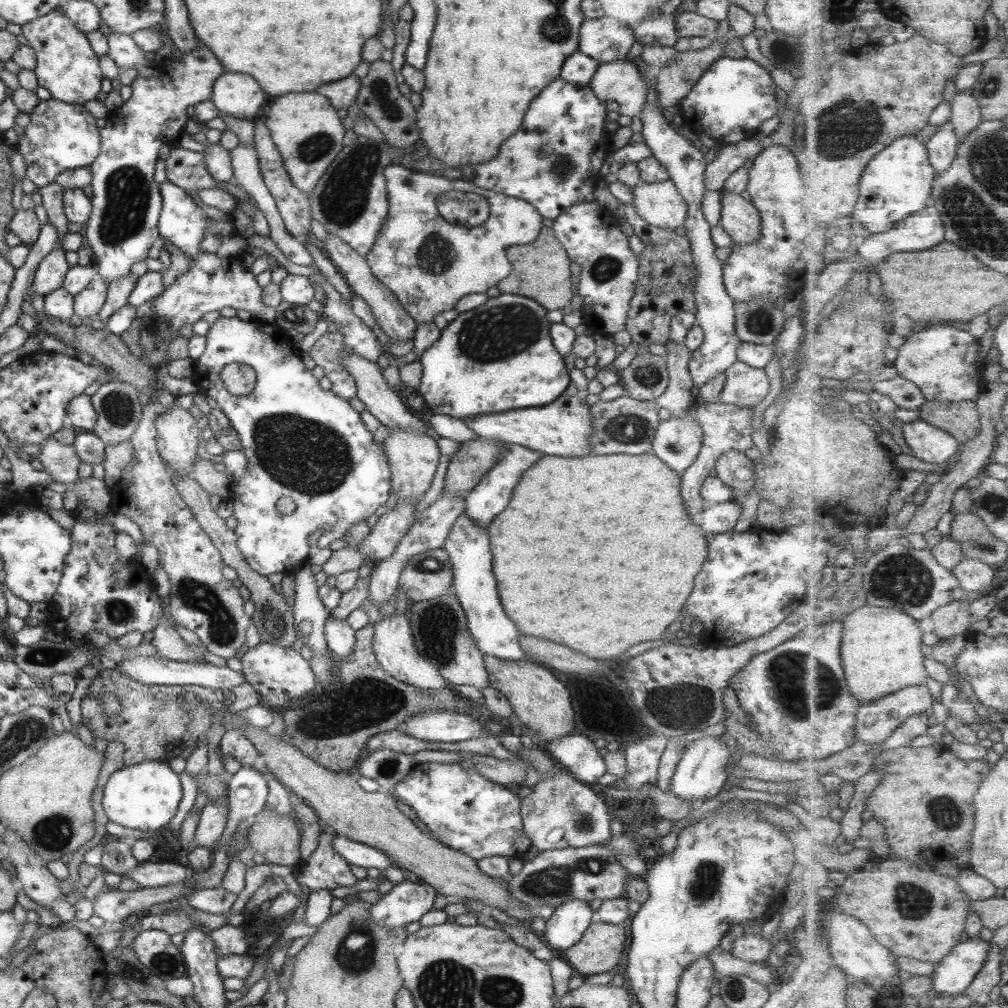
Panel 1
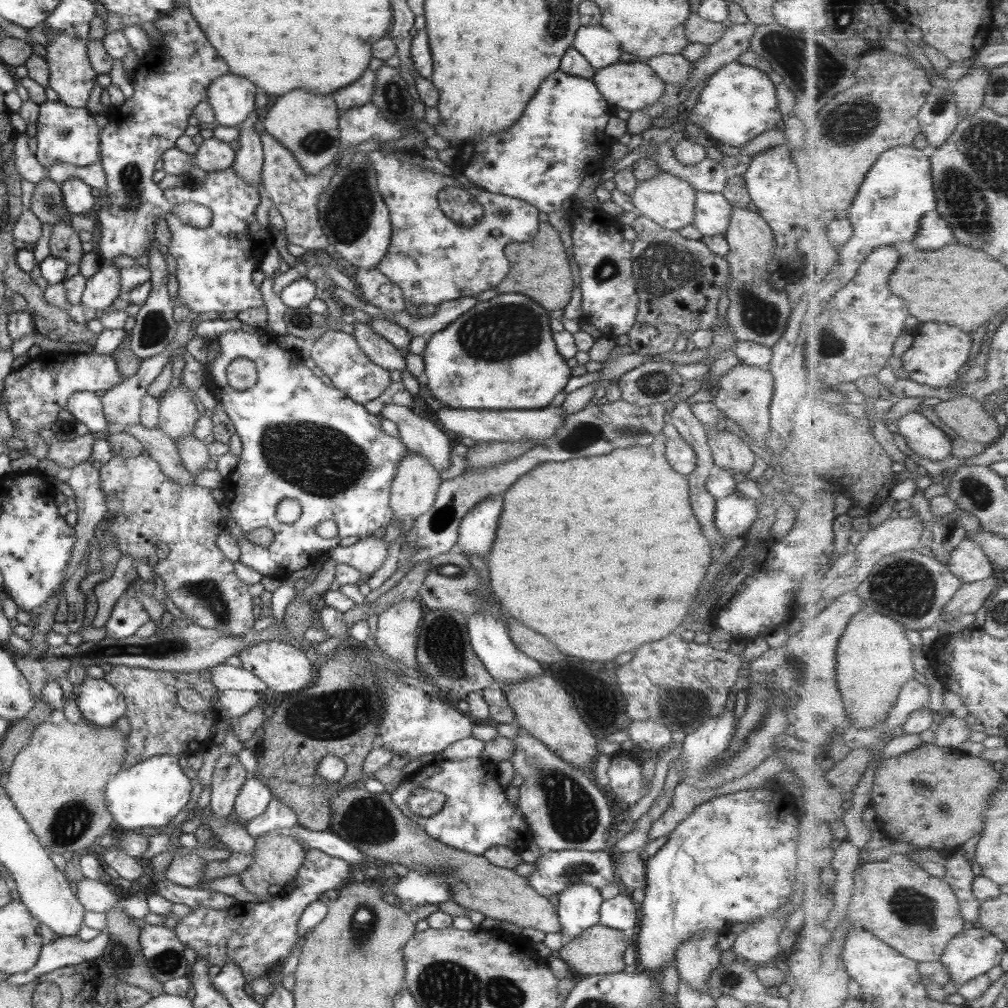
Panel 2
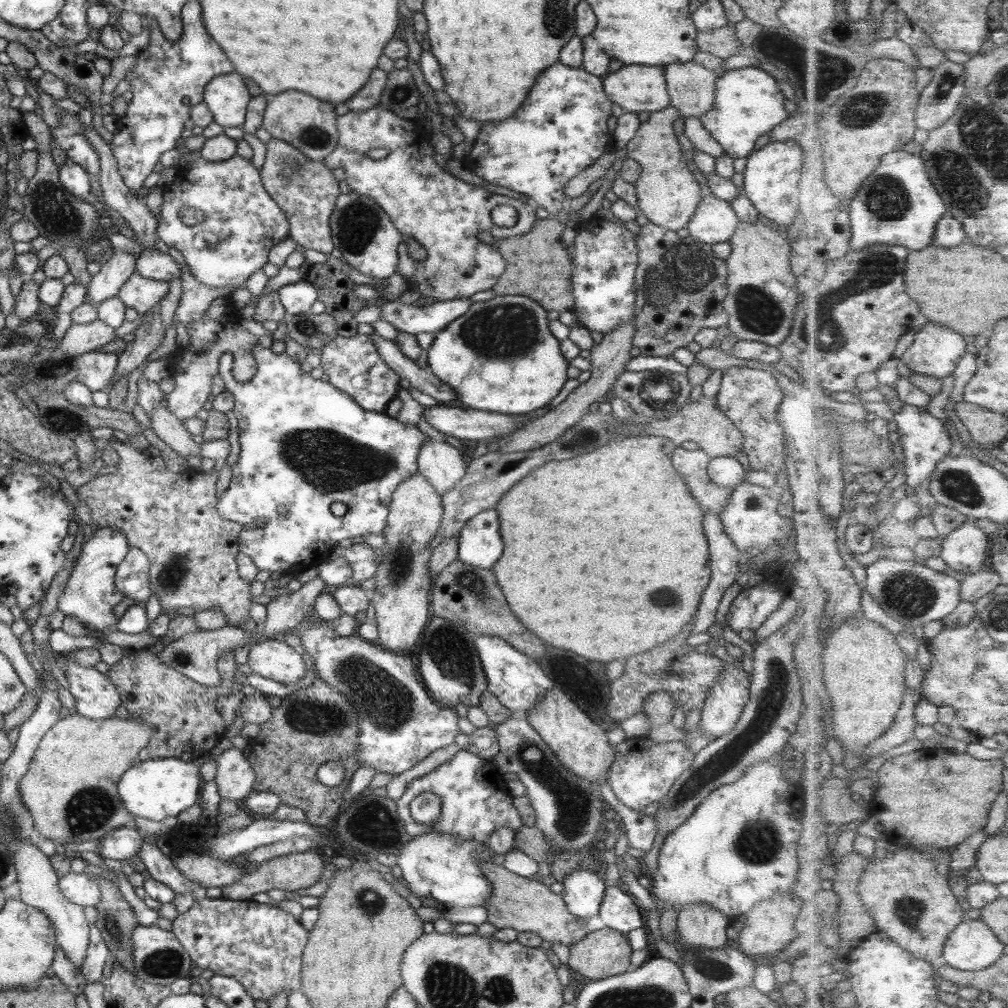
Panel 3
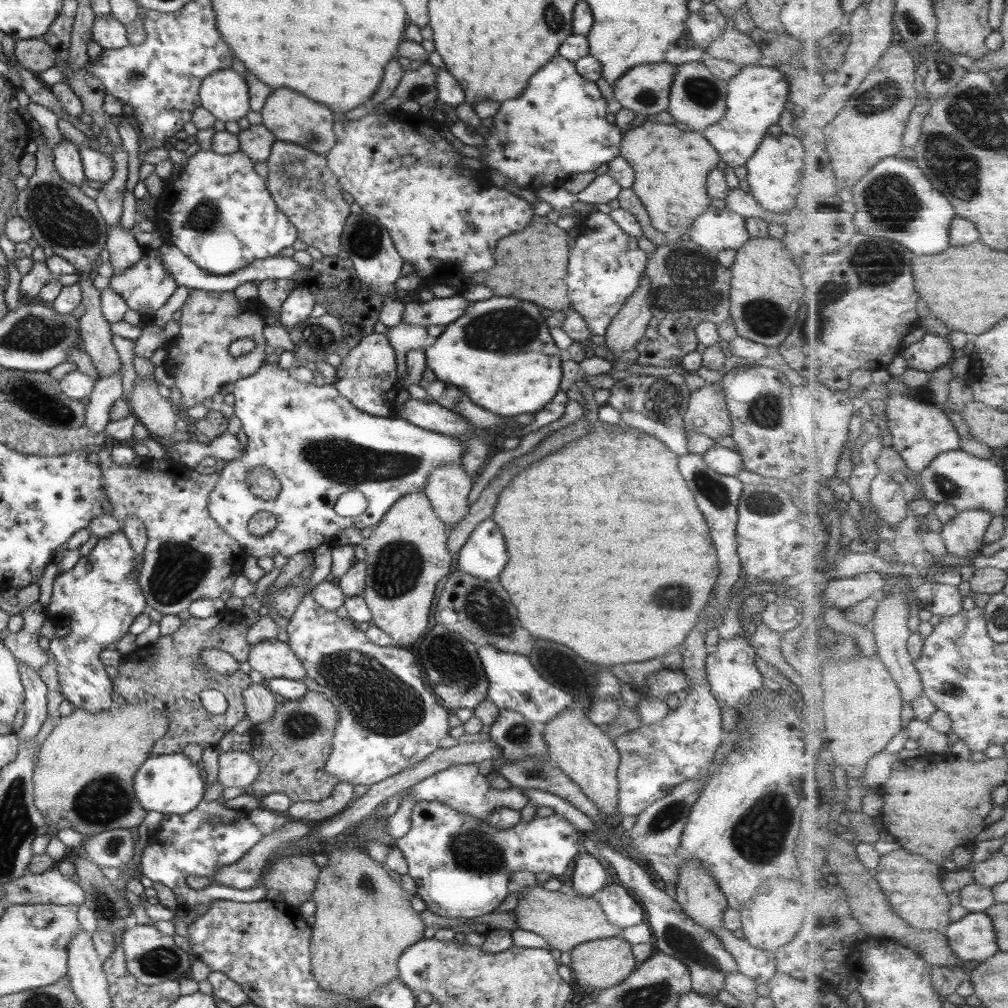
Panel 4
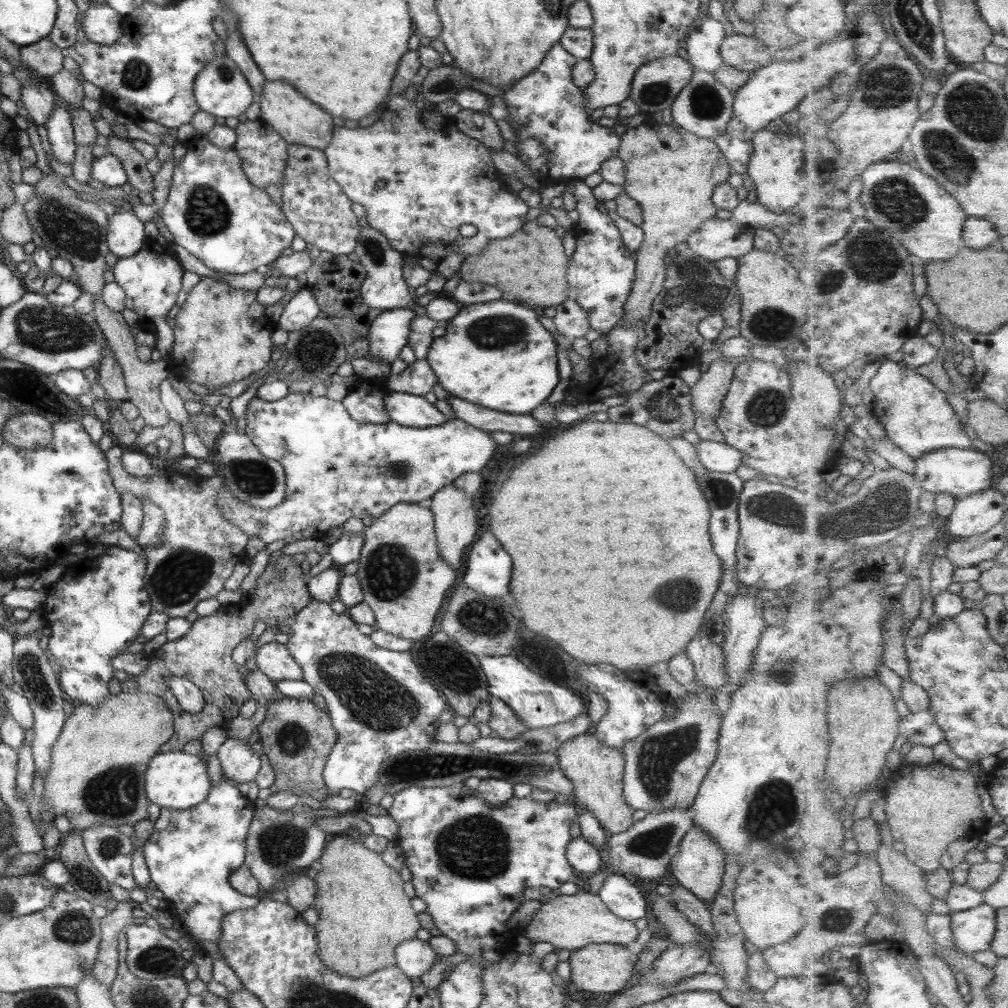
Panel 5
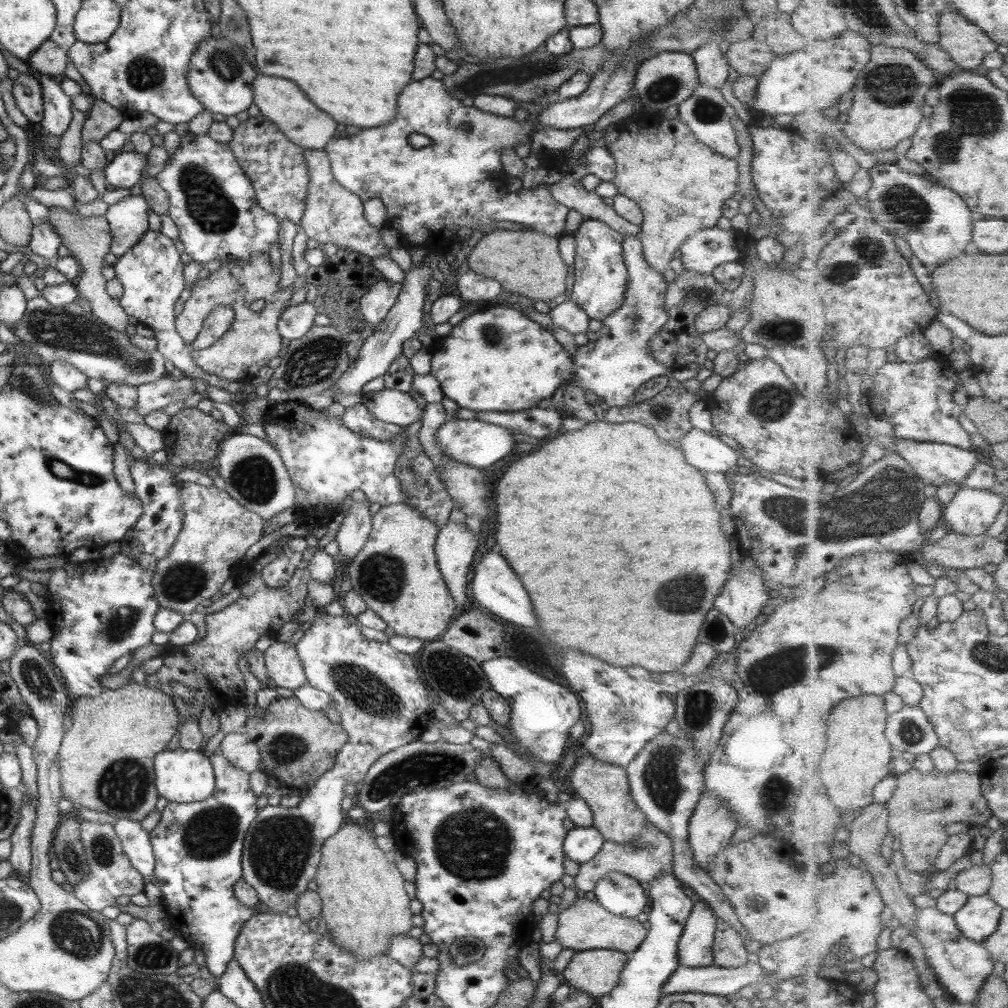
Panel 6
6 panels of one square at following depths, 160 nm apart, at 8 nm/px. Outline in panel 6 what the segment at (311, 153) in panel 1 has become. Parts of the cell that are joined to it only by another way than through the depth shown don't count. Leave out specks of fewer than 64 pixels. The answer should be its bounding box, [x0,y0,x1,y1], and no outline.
[252,76,338,150]

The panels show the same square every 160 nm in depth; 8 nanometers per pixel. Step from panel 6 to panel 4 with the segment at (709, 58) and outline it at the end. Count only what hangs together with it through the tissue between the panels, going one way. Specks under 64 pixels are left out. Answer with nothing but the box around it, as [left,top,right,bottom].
[684,2,726,52]

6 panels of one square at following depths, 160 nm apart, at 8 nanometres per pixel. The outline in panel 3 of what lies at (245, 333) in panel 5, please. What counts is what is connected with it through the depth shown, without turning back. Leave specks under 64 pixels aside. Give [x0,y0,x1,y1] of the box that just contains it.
[163,311,257,421]

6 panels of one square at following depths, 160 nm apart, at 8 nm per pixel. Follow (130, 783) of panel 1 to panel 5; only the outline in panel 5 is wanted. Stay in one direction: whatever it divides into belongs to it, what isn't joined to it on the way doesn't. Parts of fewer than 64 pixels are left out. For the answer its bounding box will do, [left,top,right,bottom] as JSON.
[144,751,210,810]

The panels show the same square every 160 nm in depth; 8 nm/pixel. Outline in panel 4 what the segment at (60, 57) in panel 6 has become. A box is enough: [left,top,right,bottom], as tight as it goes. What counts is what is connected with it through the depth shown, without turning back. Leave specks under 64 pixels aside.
[13,38,57,74]

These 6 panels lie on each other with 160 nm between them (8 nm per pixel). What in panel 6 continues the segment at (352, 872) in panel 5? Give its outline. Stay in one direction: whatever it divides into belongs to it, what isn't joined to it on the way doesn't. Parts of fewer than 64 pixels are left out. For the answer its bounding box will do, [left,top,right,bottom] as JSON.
[314,822,411,958]

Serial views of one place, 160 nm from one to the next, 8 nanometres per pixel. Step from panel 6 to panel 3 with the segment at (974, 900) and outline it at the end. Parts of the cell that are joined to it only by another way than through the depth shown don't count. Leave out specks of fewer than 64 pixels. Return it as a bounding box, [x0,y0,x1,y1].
[942,918,1005,970]

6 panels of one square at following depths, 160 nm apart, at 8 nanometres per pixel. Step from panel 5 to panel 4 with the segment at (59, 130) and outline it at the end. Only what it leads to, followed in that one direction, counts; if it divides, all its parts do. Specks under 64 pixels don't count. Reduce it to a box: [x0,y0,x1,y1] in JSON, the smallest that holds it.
[51,139,86,187]

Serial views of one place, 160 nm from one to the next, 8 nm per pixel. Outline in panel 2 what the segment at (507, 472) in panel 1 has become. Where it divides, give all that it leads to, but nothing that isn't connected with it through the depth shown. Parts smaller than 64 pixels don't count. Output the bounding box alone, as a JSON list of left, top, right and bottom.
[451,495,501,556]

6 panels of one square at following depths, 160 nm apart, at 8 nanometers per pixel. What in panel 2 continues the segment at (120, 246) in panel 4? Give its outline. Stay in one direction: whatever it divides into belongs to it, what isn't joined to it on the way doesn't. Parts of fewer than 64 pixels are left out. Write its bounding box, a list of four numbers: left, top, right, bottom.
[80,262,120,312]

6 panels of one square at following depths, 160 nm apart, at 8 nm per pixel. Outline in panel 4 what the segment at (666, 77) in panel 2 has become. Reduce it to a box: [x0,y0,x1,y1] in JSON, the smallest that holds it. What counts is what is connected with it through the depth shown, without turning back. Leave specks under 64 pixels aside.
[666,60,726,131]

